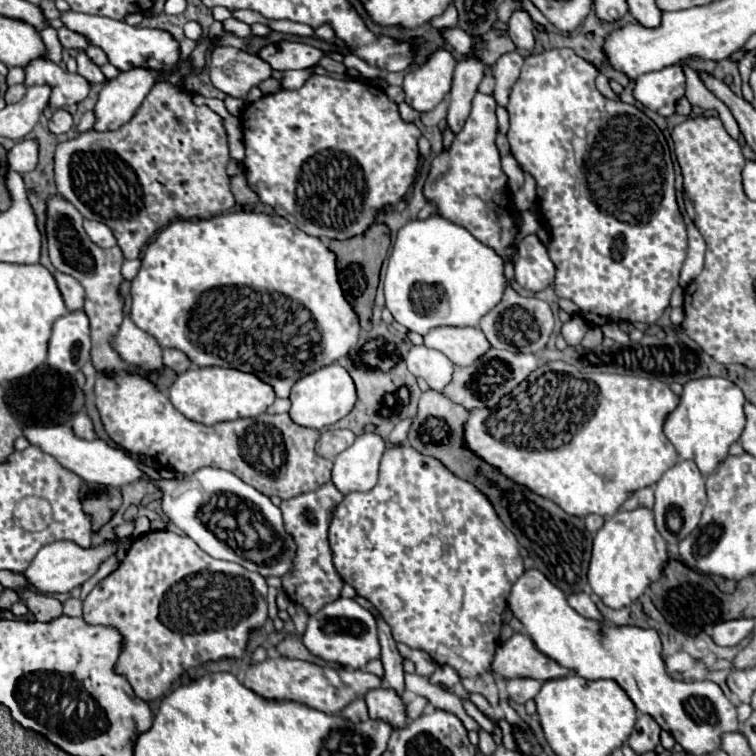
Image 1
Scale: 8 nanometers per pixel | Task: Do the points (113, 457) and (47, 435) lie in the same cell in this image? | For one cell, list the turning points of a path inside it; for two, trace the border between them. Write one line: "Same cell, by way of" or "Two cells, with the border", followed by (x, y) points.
Same cell, by way of (50, 443)

